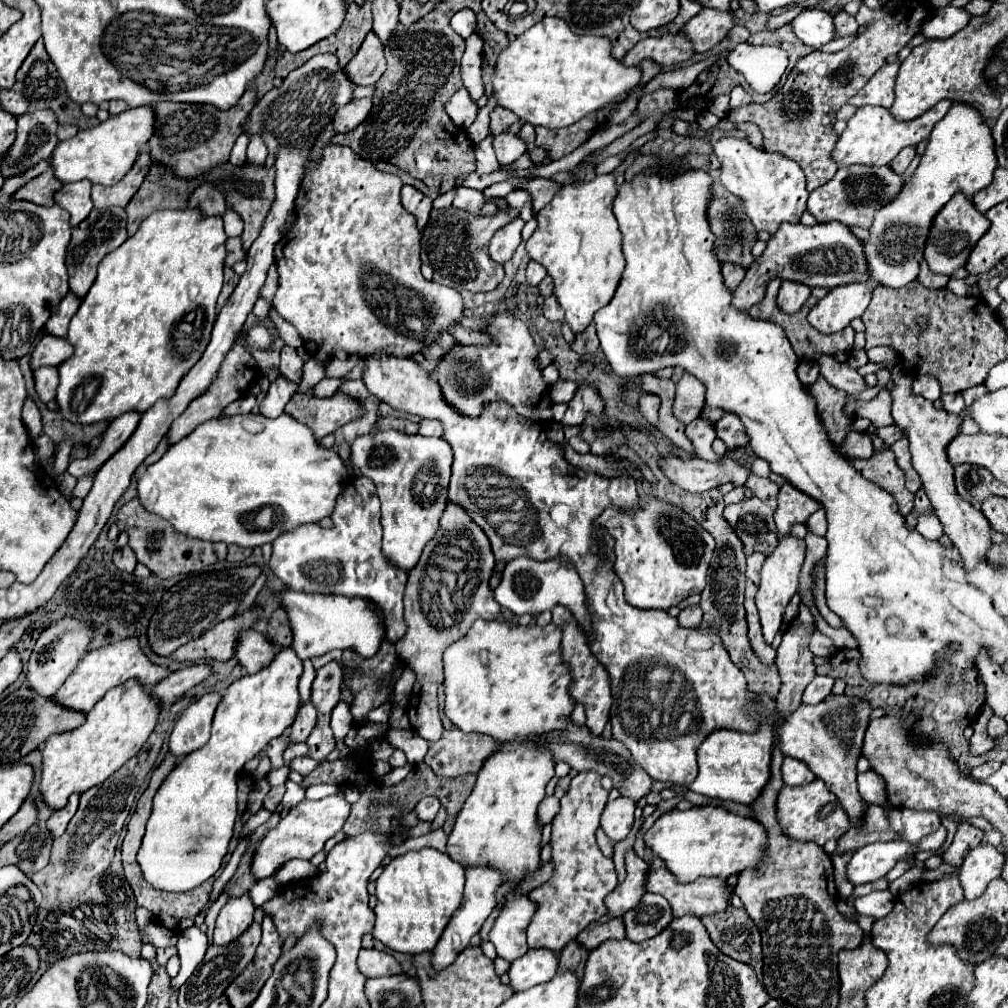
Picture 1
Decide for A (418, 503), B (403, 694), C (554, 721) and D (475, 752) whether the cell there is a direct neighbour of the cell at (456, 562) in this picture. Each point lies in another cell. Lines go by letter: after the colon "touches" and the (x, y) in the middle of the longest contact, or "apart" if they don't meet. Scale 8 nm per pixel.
A: touches (430, 538)
B: touches (413, 684)
C: touches (458, 640)
D: touches (438, 738)

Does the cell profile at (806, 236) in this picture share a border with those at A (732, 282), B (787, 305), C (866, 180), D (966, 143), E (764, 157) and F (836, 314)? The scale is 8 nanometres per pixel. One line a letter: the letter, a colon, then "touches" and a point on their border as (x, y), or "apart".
A: touches (740, 282)
B: touches (797, 282)
C: touches (835, 220)
D: touches (865, 259)
E: touches (784, 222)
F: touches (847, 283)

